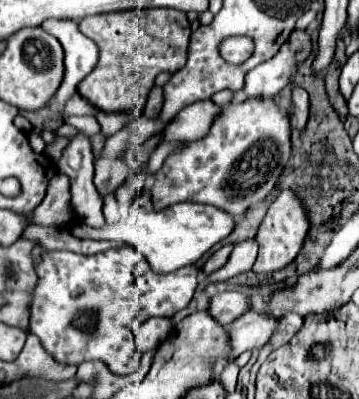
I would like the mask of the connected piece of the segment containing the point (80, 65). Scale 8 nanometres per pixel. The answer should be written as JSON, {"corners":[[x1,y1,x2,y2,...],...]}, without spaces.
{"corners":[[48,19,42,23,42,29,50,35,54,35,62,47,64,47,64,79,60,83,60,89,56,91,52,99,52,107,56,115,66,121,64,105,70,101,70,97,76,93,78,83,96,67,98,63,98,47,92,39,82,35,78,31,76,21,58,21]]}

